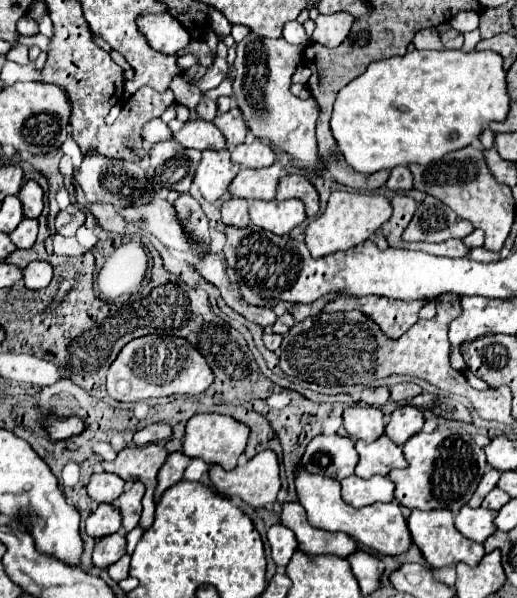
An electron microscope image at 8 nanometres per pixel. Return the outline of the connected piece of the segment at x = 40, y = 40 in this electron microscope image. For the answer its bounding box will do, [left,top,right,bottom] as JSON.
[19,33,50,52]

